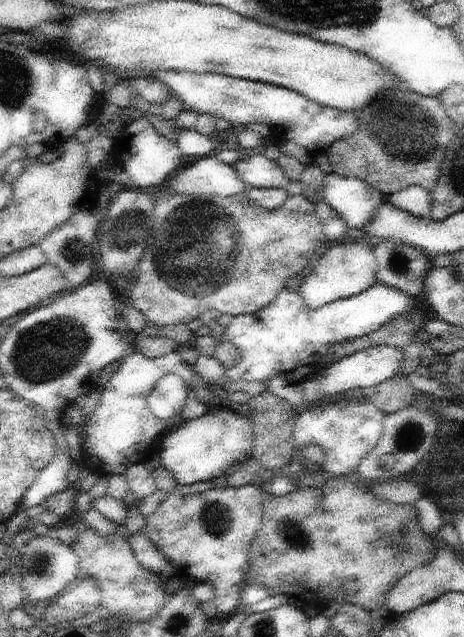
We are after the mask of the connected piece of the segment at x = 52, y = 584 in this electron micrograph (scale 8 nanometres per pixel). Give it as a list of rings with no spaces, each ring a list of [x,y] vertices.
[[[34,535],[21,550],[18,562],[23,567],[23,588],[28,592],[32,604],[42,600],[48,603],[62,594],[64,588],[70,588],[78,577],[81,564],[78,554],[69,545],[50,535]]]

